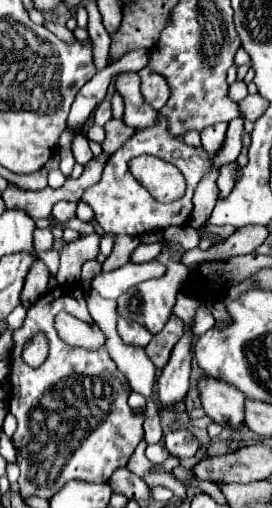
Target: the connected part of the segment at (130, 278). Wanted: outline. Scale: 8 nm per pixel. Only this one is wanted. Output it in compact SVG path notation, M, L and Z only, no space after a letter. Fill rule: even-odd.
M151 260L145 264L131 264L129 262L113 272L97 274L91 282L91 288L97 290L103 298L117 302L117 298L123 292L127 292L131 286L145 282L145 280L151 280L151 278L161 278L161 276L165 276L165 272L167 272L167 266L161 264L159 260Z

